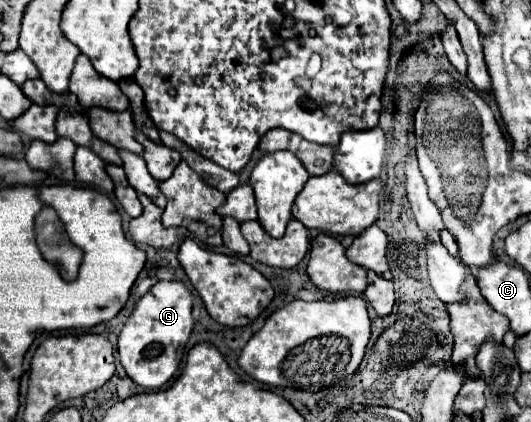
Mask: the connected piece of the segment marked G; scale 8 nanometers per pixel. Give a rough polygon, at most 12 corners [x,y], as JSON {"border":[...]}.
{"border":[[157,282],[127,318],[127,376],[161,390],[191,336],[191,294]]}

